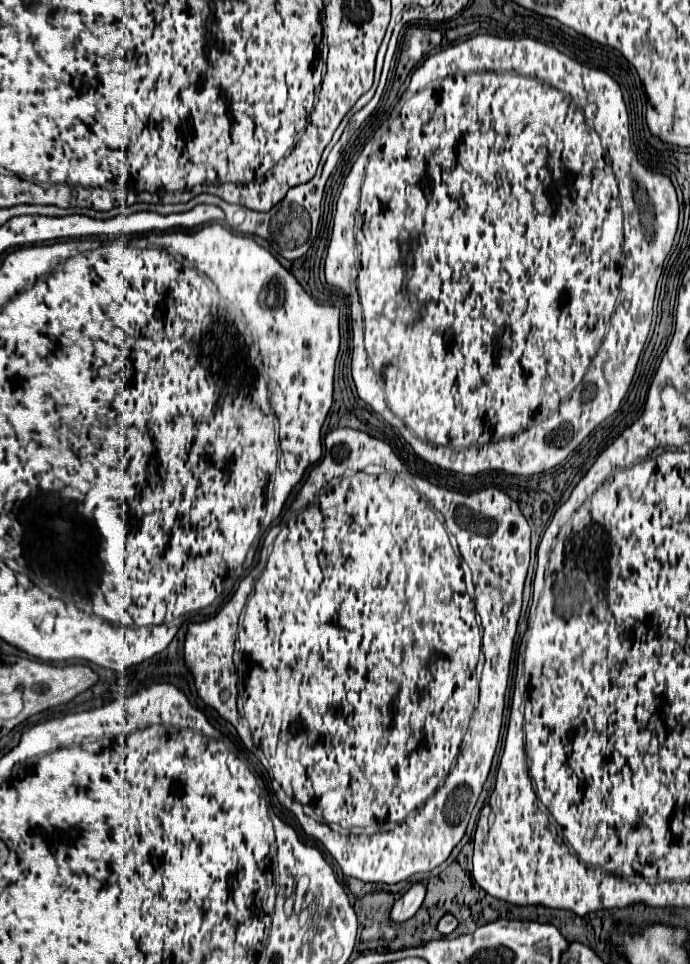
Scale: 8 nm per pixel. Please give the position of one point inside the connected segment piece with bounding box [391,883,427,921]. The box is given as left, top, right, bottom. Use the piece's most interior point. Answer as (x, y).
(406, 907)

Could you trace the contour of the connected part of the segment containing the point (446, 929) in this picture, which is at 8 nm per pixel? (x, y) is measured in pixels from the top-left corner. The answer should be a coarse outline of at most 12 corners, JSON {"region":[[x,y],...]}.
{"region":[[445,915],[437,929],[449,935],[457,929],[459,921],[453,915]]}

